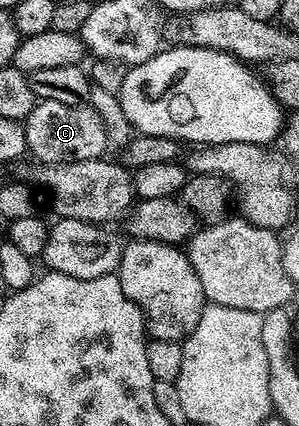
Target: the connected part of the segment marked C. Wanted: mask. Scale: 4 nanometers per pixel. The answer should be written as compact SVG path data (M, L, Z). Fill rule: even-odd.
M37 100L34 111L23 121L27 152L33 153L37 162L46 165L65 165L75 161L98 161L110 144L108 129L102 115L94 111L91 104L66 106L64 103Z

